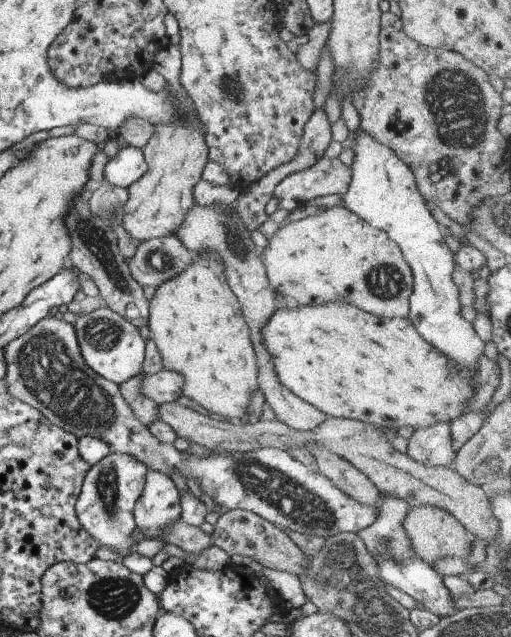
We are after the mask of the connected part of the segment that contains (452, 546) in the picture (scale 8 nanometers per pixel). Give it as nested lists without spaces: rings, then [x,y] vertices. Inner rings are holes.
[[[432,505],[409,508],[402,526],[408,540],[410,540],[410,544],[412,544],[412,552],[426,564],[430,564],[434,560],[438,560],[438,558],[444,558],[444,556],[452,556],[452,558],[463,560],[470,552],[469,542],[471,536],[452,514],[448,514],[442,508],[436,508],[436,506]]]

